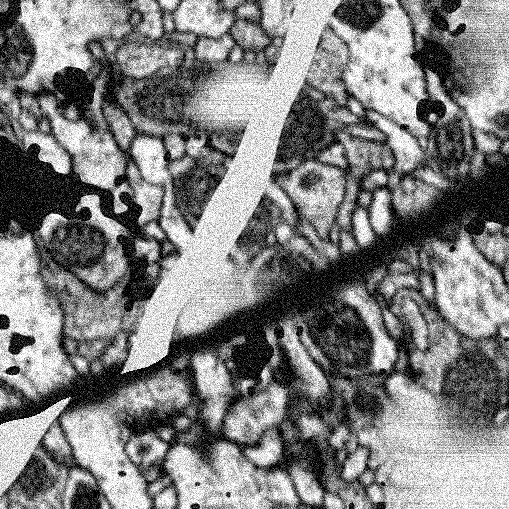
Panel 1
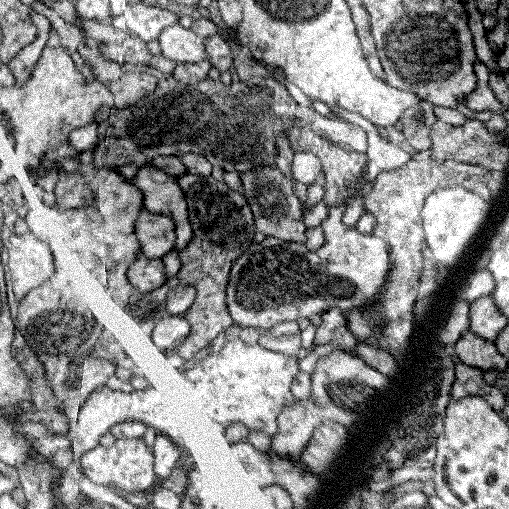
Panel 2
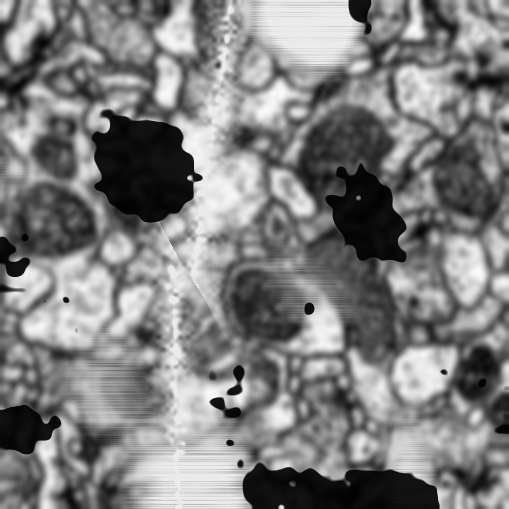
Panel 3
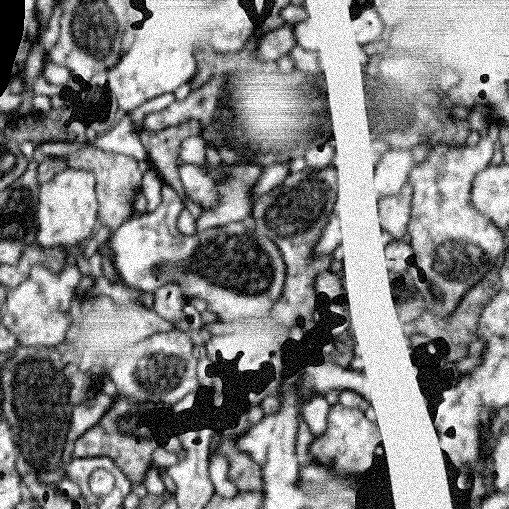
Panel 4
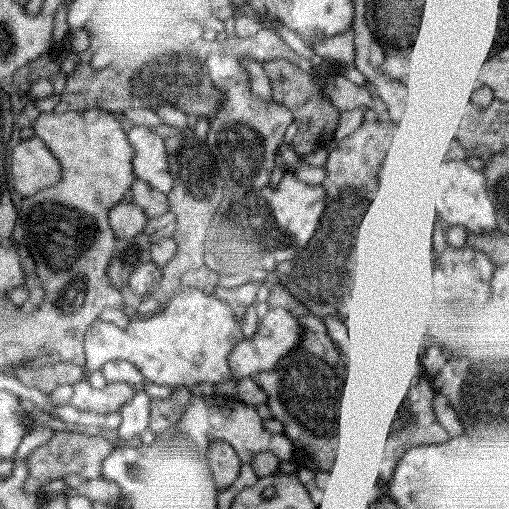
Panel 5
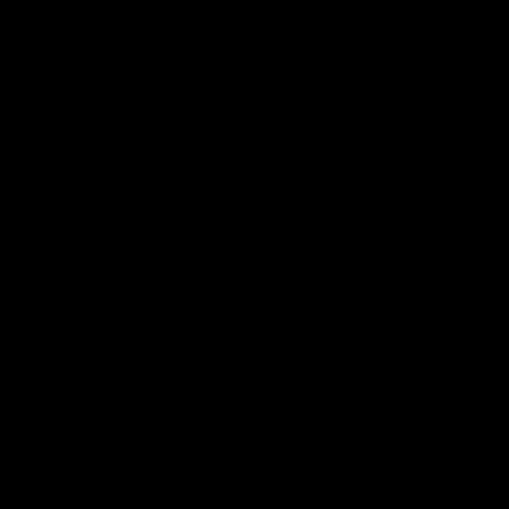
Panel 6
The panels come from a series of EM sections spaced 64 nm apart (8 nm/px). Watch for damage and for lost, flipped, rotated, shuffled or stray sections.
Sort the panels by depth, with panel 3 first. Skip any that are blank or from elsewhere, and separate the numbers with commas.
3, 5, 2, 4, 1

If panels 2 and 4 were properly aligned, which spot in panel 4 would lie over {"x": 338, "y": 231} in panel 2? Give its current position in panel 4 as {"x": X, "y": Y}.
{"x": 165, "y": 211}

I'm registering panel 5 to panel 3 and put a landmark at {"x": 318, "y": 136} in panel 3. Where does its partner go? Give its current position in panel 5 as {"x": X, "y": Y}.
{"x": 289, "y": 405}

